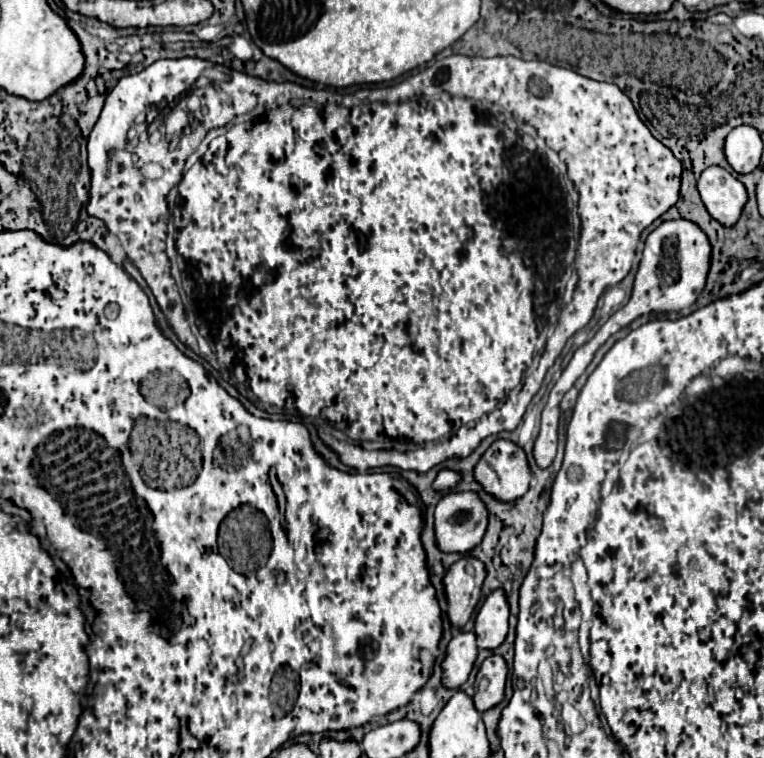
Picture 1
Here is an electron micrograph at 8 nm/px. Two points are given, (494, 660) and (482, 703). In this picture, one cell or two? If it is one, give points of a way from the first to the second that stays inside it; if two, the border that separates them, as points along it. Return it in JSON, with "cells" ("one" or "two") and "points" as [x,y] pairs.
{"cells":"one","points":[[501,673],[488,700]]}

